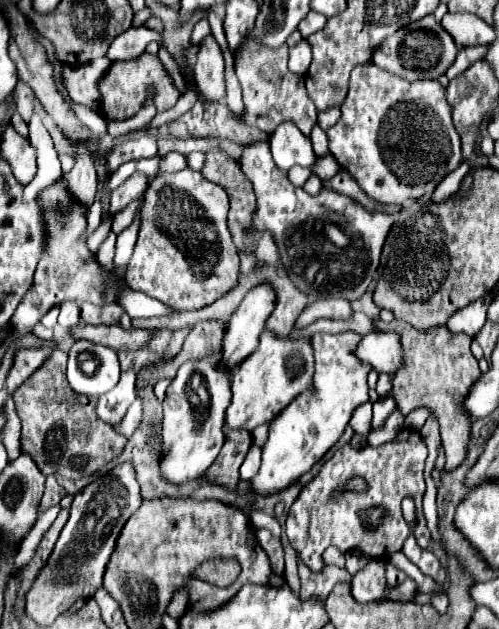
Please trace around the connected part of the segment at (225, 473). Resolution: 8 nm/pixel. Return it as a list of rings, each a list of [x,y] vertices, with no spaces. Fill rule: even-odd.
[[[231,431],[231,435],[227,435],[227,441],[219,453],[219,459],[209,467],[205,477],[219,485],[235,489],[239,481],[239,467],[251,443],[253,439],[249,431]]]

